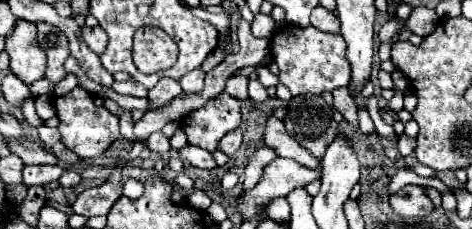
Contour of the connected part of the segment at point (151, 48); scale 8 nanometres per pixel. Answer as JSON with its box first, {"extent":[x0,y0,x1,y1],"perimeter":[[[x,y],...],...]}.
{"extent":[132,27,178,73],"perimeter":[[[140,27],[134,33],[132,58],[143,73],[155,73],[168,69],[176,63],[178,47],[176,43],[156,27]]]}

